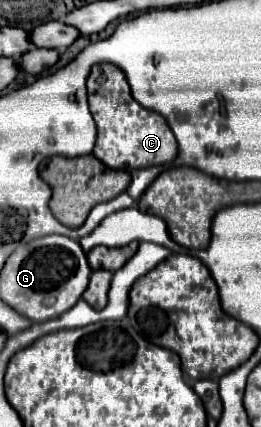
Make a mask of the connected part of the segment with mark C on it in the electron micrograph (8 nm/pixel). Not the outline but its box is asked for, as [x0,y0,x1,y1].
[88,64,178,172]

